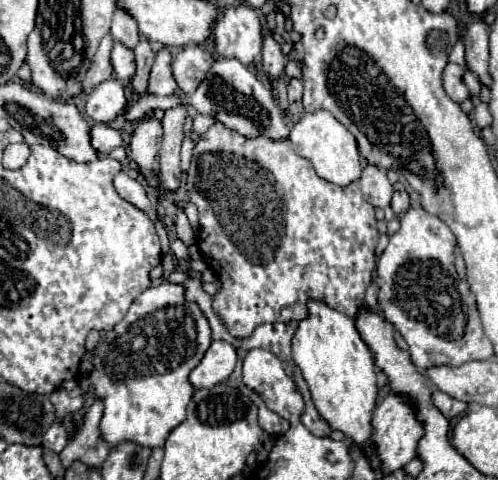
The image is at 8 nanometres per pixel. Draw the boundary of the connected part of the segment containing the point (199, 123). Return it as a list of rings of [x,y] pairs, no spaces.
[[[198,114],[196,118],[194,118],[194,126],[192,126],[192,130],[194,130],[194,134],[196,136],[202,136],[212,124],[214,124],[216,120],[212,118],[212,116],[204,116],[204,114]]]

